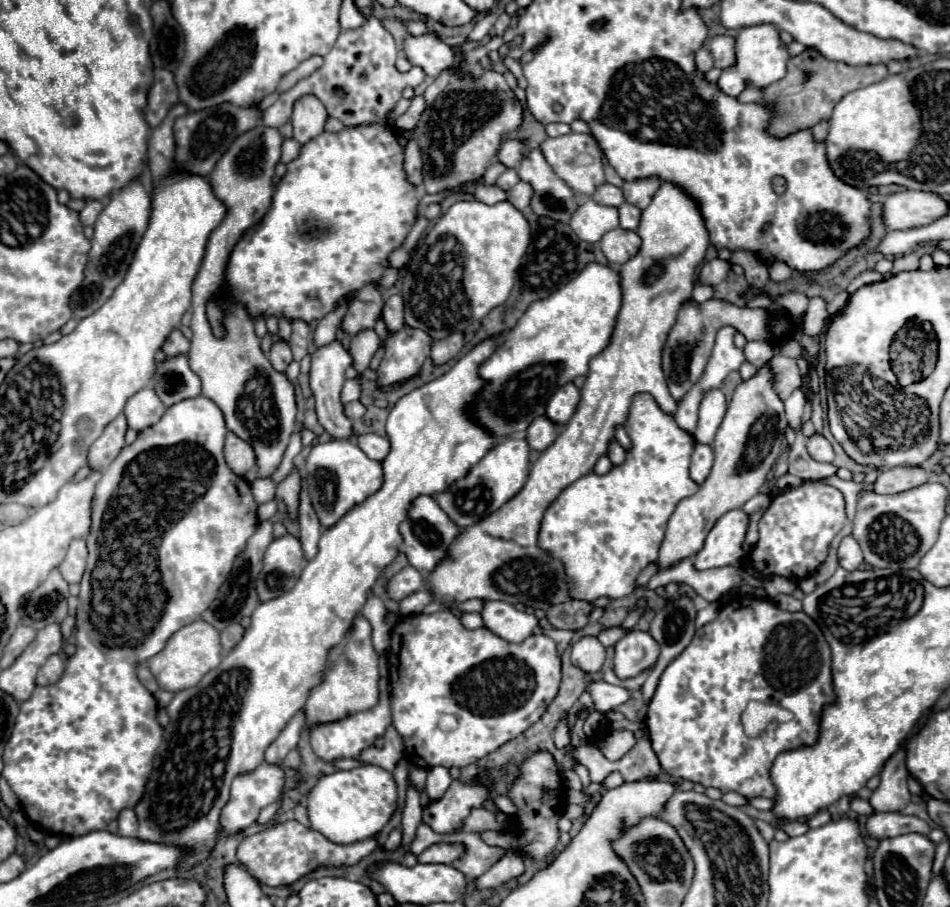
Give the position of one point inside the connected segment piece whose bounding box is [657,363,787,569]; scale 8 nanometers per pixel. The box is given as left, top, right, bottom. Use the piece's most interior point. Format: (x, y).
(751, 437)

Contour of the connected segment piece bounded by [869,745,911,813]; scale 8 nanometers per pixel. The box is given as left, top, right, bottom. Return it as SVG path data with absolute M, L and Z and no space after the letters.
M901 745L881 771L881 785L873 791L869 799L871 807L877 813L901 811L911 799L911 793L907 791L907 777L909 777L909 771L905 765L905 745Z

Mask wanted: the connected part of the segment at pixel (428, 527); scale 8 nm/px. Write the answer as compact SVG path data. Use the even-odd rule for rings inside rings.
M421 495L413 501L407 521L401 523L401 535L403 535L401 551L407 555L409 563L415 569L431 573L447 557L447 551L449 551L451 543L457 539L457 533L461 533L461 529L457 529L457 525L453 525L453 521L449 521L449 517L445 517L445 511L437 505L437 501L433 497Z

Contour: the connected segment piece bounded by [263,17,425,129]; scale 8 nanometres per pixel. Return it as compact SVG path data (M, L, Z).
M375 17L367 19L367 23L359 29L341 31L337 43L333 49L325 55L323 67L319 67L311 77L299 81L293 89L279 95L279 99L265 109L263 113L263 125L279 129L285 125L291 117L293 103L309 93L311 85L319 85L319 101L327 107L327 113L331 117L337 117L343 125L365 125L373 121L385 121L385 115L393 111L397 101L401 99L401 91L407 85L419 85L425 79L425 73L421 69L413 67L407 73L399 73L395 69L397 49L393 43L393 37L383 29L381 21Z

